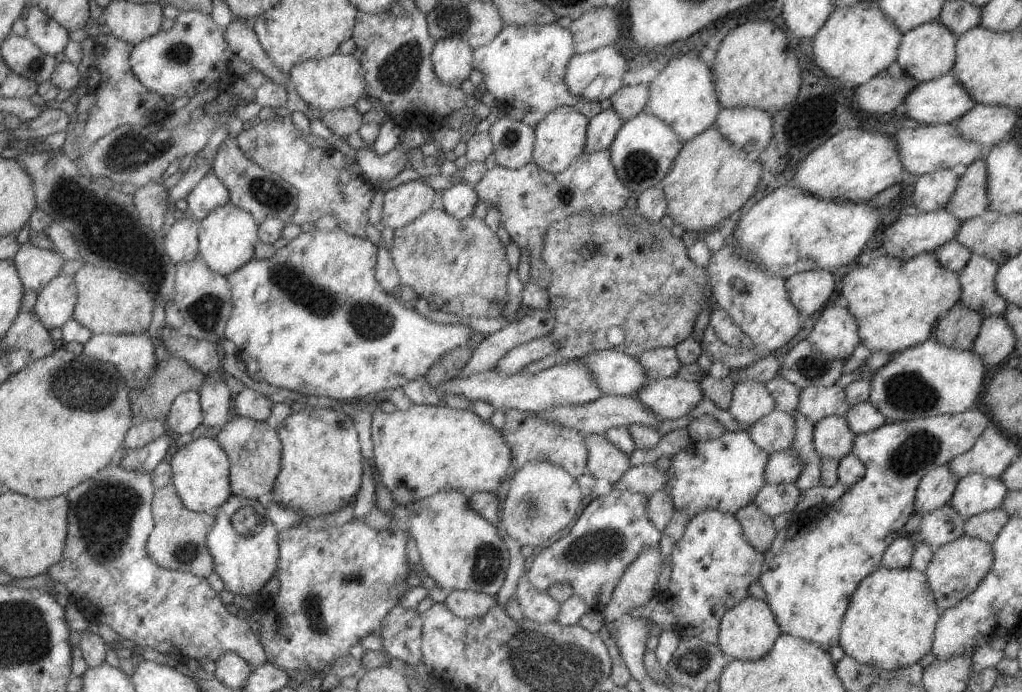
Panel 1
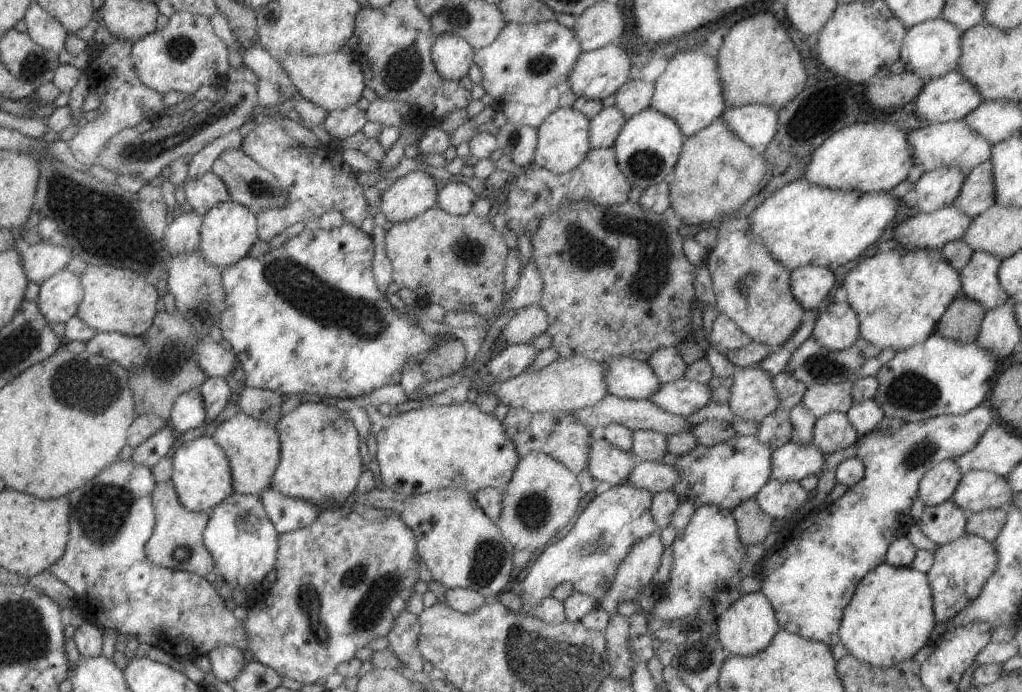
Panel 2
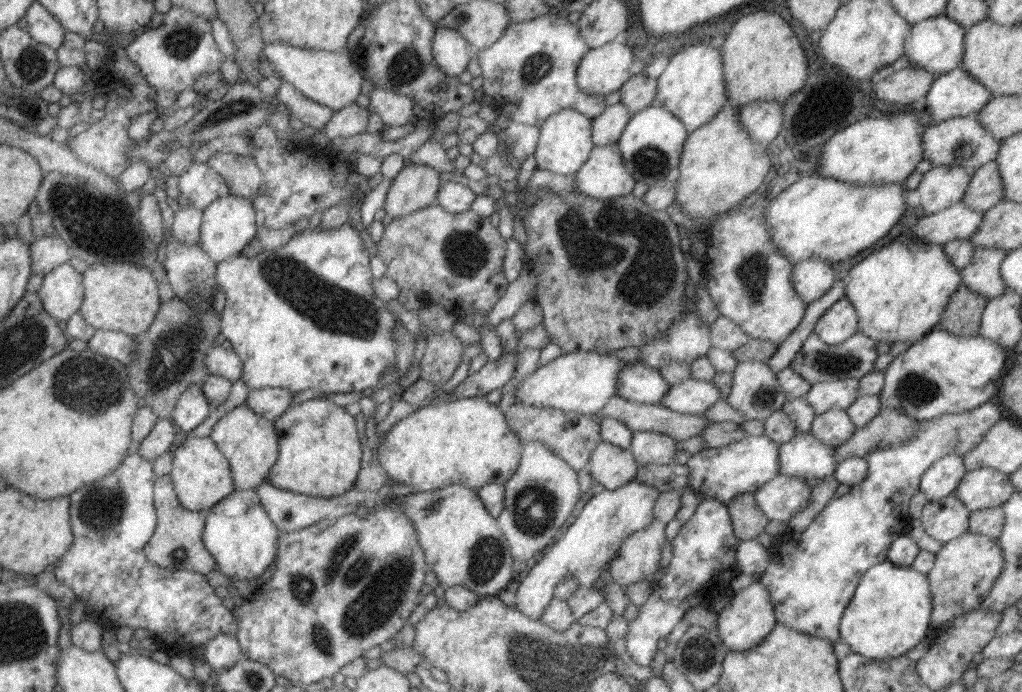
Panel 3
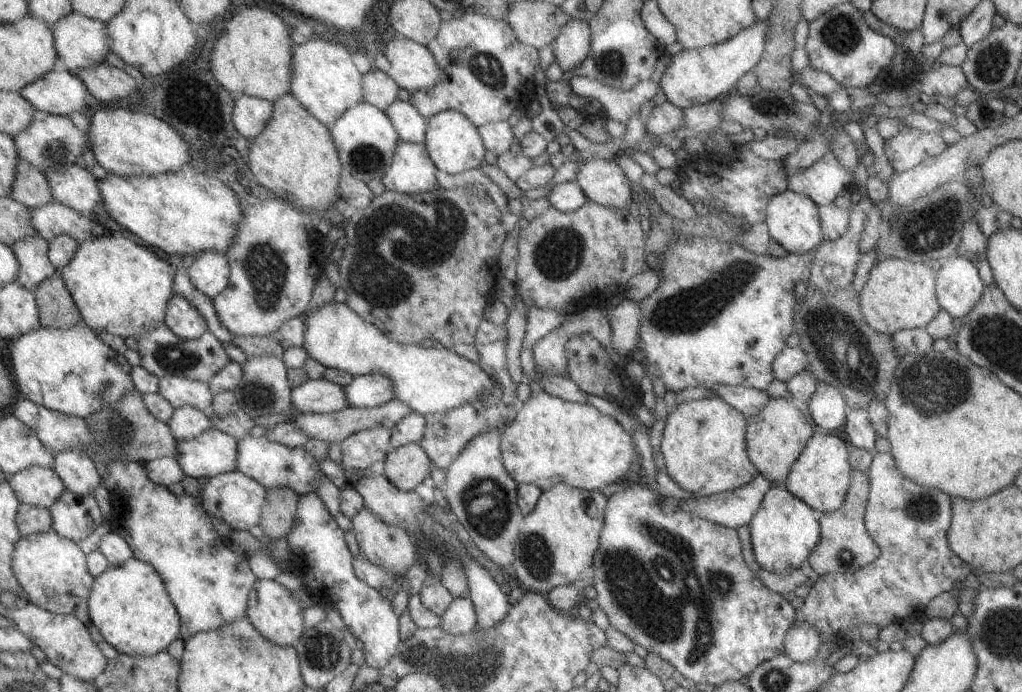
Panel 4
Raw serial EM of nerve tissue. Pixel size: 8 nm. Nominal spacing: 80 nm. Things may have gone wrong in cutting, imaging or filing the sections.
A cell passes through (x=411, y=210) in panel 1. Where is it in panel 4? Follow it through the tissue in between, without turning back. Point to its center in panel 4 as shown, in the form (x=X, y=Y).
(x=603, y=181)

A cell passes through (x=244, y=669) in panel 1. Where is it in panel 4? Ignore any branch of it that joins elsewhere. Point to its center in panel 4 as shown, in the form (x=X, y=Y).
(x=802, y=643)

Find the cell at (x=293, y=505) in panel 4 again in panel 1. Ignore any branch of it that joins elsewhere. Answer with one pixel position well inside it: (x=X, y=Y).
(x=758, y=528)

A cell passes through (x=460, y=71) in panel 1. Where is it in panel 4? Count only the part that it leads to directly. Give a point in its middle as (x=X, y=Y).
(x=571, y=47)

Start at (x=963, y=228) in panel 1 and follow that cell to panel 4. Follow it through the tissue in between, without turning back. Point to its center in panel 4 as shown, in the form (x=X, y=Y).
(x=7, y=220)

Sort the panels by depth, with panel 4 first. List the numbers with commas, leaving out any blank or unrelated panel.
4, 3, 2, 1

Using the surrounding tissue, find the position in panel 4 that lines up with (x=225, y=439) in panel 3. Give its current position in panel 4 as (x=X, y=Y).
(x=796, y=439)

